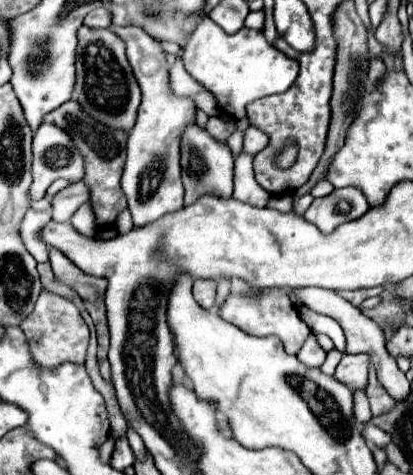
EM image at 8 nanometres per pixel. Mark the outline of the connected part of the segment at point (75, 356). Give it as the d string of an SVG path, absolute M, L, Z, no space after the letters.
M43 289L35 303L33 313L25 321L21 321L19 327L23 329L23 333L27 337L31 357L37 365L53 369L67 361L73 361L77 365L85 363L85 353L87 353L87 345L89 345L89 327L83 321L83 317L79 315L79 309L69 299Z

